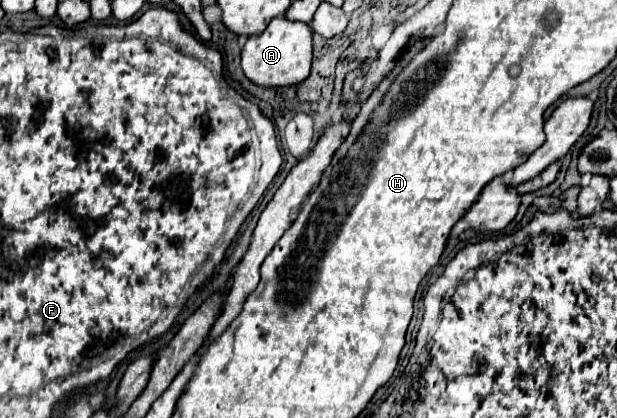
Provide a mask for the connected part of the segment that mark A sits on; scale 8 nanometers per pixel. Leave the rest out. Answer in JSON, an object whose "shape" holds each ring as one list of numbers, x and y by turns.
{"shape":[[284,16,272,18,262,34,250,36,242,48,242,70,246,78,260,86,300,84,312,68,312,30,304,22,292,22]]}

